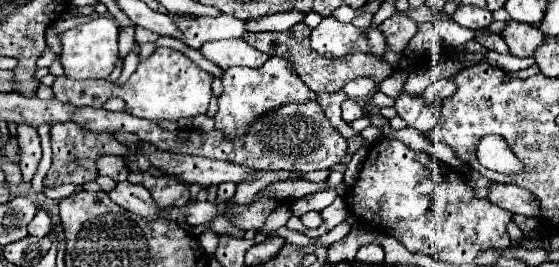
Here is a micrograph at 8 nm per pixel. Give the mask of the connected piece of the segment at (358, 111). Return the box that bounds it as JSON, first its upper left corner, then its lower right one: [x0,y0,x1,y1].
[342,99,364,123]

